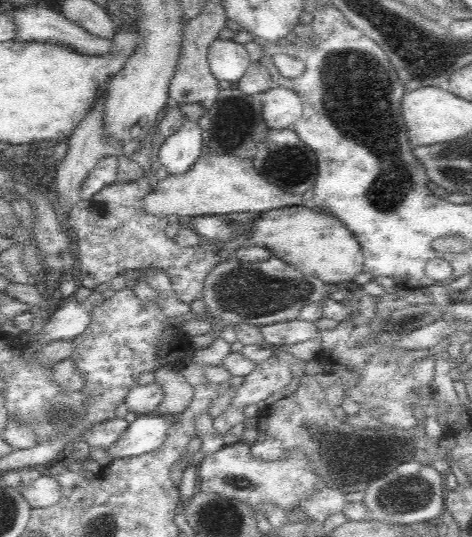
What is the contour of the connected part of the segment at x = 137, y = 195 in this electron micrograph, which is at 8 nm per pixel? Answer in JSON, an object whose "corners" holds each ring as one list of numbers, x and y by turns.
{"corners":[[155,156,151,157,146,168,147,174,136,182,114,182,114,184,102,188,89,200,79,199,71,207,64,222,65,228,76,235,78,242,78,268,80,270,76,279,80,286,93,289,100,284,110,282,113,278,122,274,124,270,145,271,150,267,162,268,171,278,172,289,174,289,177,299,190,304,193,300,203,296,206,275,219,264,218,260,220,258,218,258,216,252,210,252,204,246,186,248,176,245,176,242,172,238,168,238,165,233,169,224,167,218,159,218,144,211,144,197,153,192,155,183,160,183,169,175,166,167]]}

